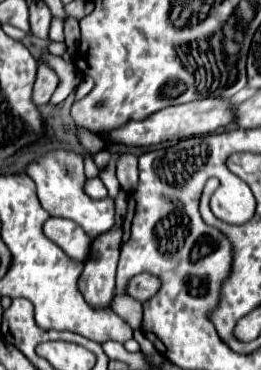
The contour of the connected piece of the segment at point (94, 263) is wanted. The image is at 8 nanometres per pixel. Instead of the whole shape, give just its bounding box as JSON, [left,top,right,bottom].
[79,226,121,310]

